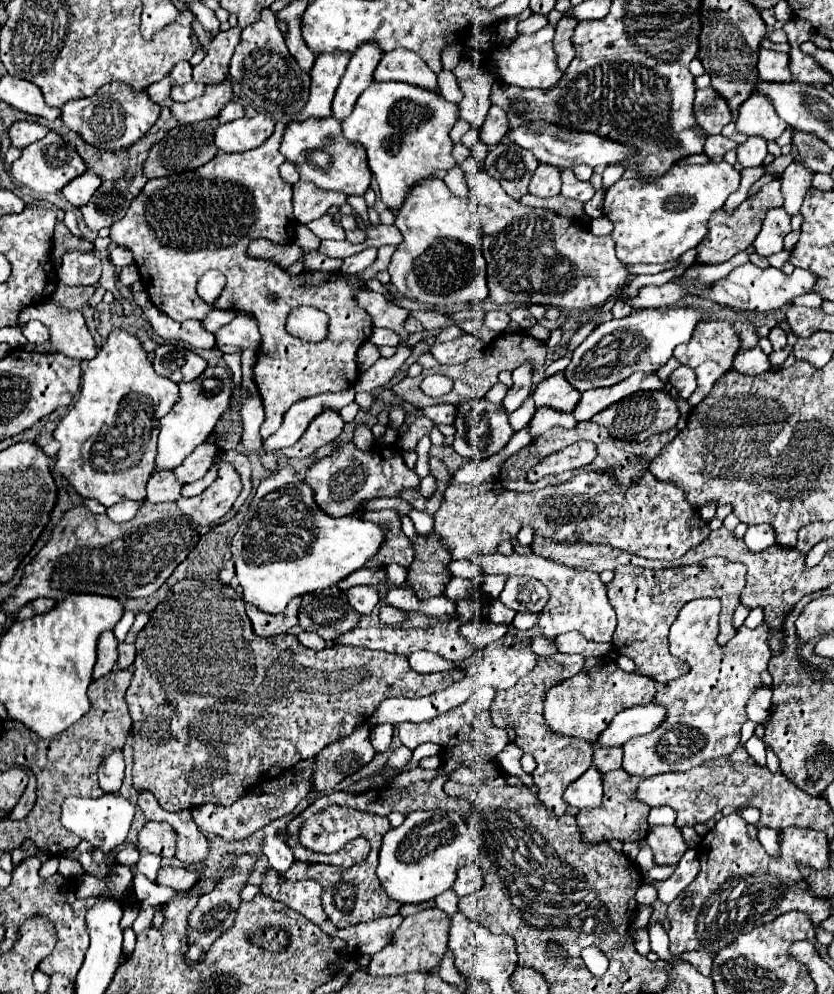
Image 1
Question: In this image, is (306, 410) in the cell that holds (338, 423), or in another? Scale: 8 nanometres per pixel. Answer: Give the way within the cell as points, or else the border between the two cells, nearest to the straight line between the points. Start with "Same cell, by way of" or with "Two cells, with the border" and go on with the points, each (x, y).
Two cells, with the border (281, 451), (296, 444), (308, 429), (309, 423), (320, 412), (327, 409), (339, 411)

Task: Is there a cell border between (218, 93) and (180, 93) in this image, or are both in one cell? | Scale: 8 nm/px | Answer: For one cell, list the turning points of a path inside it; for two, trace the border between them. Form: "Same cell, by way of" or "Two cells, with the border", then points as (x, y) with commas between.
Two cells, with the border (170, 101), (184, 103), (202, 97), (202, 94), (205, 94), (206, 85)

